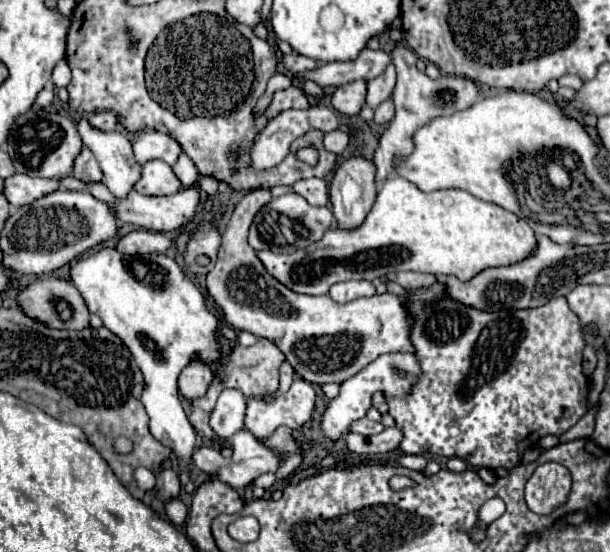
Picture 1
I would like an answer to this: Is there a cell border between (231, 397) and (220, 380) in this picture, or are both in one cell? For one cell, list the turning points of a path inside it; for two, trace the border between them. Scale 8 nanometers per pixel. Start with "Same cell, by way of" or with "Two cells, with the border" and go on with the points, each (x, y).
Two cells, with the border (227, 443), (209, 425), (210, 416), (214, 411), (218, 396), (224, 388), (229, 386), (230, 388), (239, 388), (245, 394), (245, 397), (248, 398)

